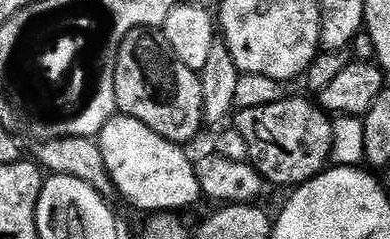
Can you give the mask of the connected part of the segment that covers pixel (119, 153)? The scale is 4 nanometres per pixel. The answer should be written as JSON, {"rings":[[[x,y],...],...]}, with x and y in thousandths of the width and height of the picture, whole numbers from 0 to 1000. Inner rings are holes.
{"rings":[[[321,481],[285,490],[249,598],[262,619],[267,682],[287,749],[300,820],[315,824],[333,858],[367,874],[367,895],[441,891],[469,883],[485,858],[521,837],[513,749],[497,711],[500,678],[474,640],[454,590],[413,573],[390,531]]]}

